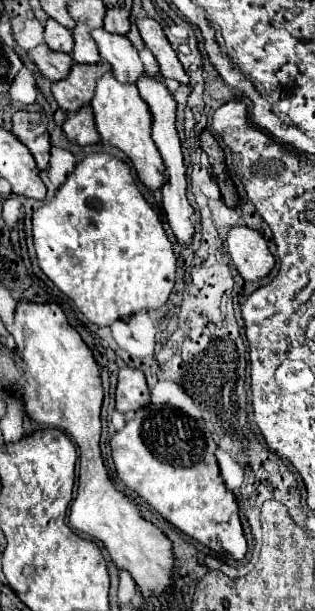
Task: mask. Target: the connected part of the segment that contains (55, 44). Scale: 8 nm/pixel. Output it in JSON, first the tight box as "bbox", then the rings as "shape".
{"bbox":[44,19,74,53],"shape":[[[48,19],[46,21],[46,27],[44,27],[44,43],[52,49],[52,51],[58,51],[58,53],[72,53],[72,47],[74,47],[74,39],[72,39],[72,31],[62,27],[60,23],[56,23],[54,19]]]}

